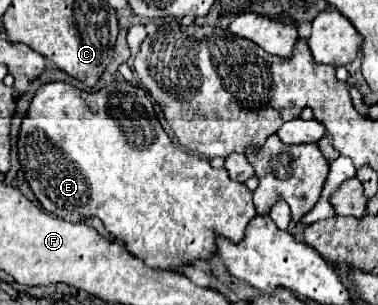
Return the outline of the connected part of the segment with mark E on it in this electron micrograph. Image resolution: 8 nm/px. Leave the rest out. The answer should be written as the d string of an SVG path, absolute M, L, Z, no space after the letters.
M49 81L45 85L41 85L31 99L27 115L21 121L19 137L17 137L17 151L19 151L19 163L23 167L25 179L27 179L31 191L35 193L35 197L39 199L41 207L45 211L49 211L57 217L71 217L75 213L85 215L85 217L89 217L89 215L99 217L105 223L105 229L109 233L113 233L117 239L121 239L125 243L125 247L133 255L141 257L149 267L163 267L163 269L173 269L175 271L177 267L189 265L195 259L207 259L215 253L215 247L213 247L215 245L215 233L237 243L237 241L243 239L243 231L245 231L247 223L257 215L257 209L253 207L253 191L249 191L243 183L237 183L235 179L229 179L229 171L225 171L225 167L215 169L215 167L211 167L211 163L207 159L185 153L183 149L177 149L171 143L165 129L161 127L161 123L155 115L155 109L153 109L153 101L149 99L147 91L143 91L143 89L139 89L139 87L135 87L127 81L117 81L115 91L109 91L105 87L101 87L97 91L83 91L83 89L77 89L77 87L67 85L67 83L59 83L59 81Z

